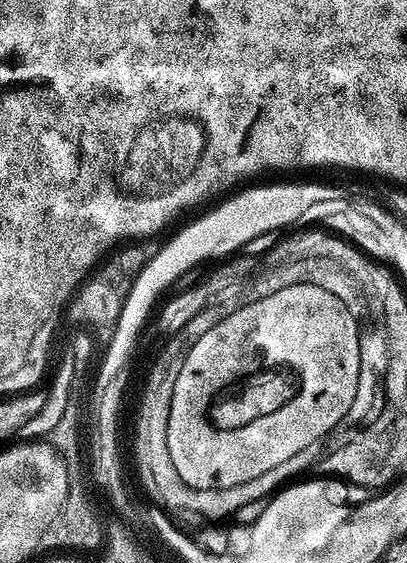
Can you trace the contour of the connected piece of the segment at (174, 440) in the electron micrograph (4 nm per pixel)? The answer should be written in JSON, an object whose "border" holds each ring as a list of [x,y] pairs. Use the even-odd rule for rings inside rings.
{"border":[[[296,285],[282,288],[281,291],[268,294],[260,300],[254,300],[244,307],[238,308],[233,315],[228,315],[220,324],[215,324],[206,336],[192,348],[185,356],[182,372],[178,372],[174,381],[172,403],[170,404],[168,421],[166,423],[166,437],[170,456],[174,459],[174,468],[178,468],[178,476],[190,484],[190,488],[241,488],[247,487],[247,482],[260,480],[264,473],[282,464],[282,460],[290,460],[302,448],[315,447],[319,438],[324,438],[344,417],[348,409],[356,402],[356,389],[360,386],[362,371],[360,369],[360,328],[356,318],[330,292],[321,287],[310,285]]]}

